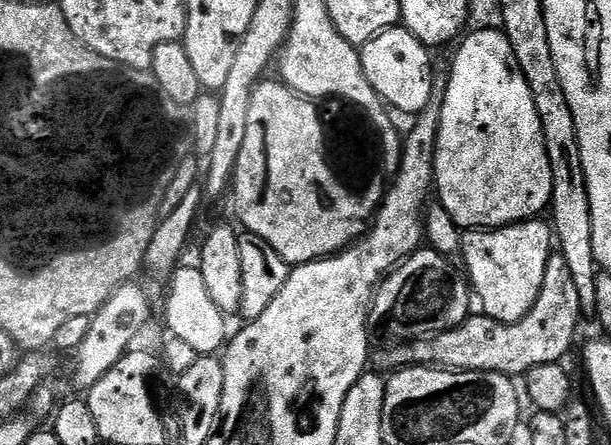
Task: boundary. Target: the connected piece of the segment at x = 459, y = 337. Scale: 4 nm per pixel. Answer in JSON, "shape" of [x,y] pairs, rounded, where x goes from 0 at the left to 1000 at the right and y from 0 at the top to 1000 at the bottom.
{"shape":[[[905,566],[899,575],[882,674],[876,674],[869,701],[863,701],[856,719],[818,724],[781,701],[763,715],[761,724],[746,733],[743,742],[630,782],[619,804],[615,798],[614,822],[617,813],[615,829],[624,836],[643,836],[666,822],[710,820],[723,831],[769,831],[858,845],[869,827],[882,827],[882,818],[918,813],[938,773],[944,730],[953,730],[953,724],[948,654],[941,647],[941,629],[935,629],[928,584],[921,584],[918,569]]]}

